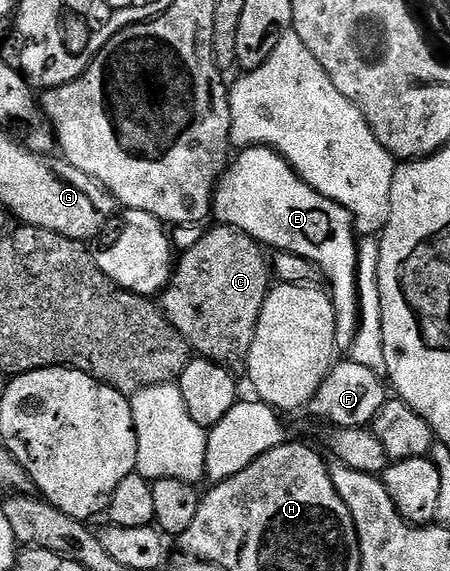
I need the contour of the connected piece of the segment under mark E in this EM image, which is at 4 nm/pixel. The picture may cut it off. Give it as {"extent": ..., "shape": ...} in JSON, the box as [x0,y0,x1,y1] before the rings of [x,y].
{"extent":[212,148,360,349],"shape":[[[245,148],[239,155],[216,185],[212,201],[215,223],[242,230],[269,249],[298,254],[315,264],[321,277],[328,279],[336,315],[337,349],[351,349],[360,326],[356,221],[341,204],[314,191],[275,148]]]}

